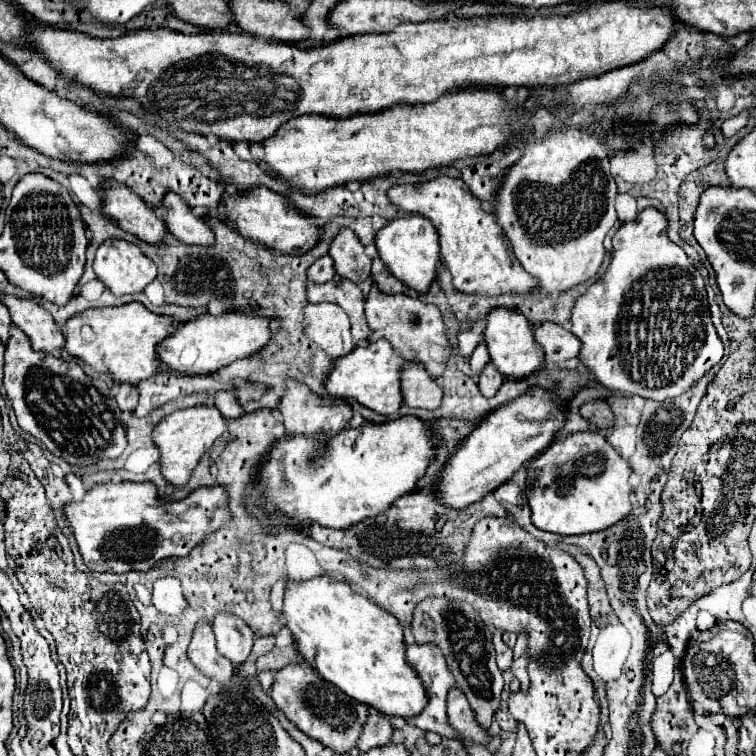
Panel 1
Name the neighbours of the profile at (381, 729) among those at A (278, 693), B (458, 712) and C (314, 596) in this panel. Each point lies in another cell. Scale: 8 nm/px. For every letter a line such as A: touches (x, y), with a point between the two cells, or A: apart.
A: touches (361, 731)
B: apart
C: touches (385, 715)

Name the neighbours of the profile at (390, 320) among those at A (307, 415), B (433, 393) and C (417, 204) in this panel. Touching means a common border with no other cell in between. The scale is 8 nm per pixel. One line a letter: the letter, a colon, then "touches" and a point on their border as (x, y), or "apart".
A: apart
B: touches (422, 367)
C: apart

